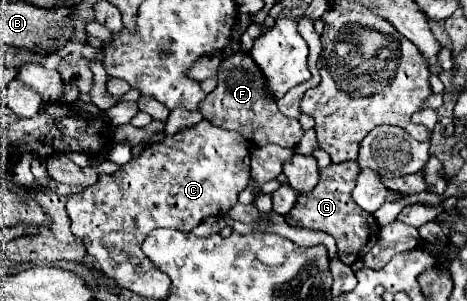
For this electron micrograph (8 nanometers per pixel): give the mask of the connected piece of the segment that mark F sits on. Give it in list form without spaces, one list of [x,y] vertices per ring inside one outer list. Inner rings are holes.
[[[236,52],[222,60],[220,72],[216,76],[218,86],[200,102],[202,116],[220,126],[224,130],[234,130],[250,140],[254,146],[278,144],[284,148],[296,148],[304,130],[296,118],[284,116],[276,104],[264,102],[264,80],[260,80],[260,72],[256,72],[256,64],[246,52]]]

